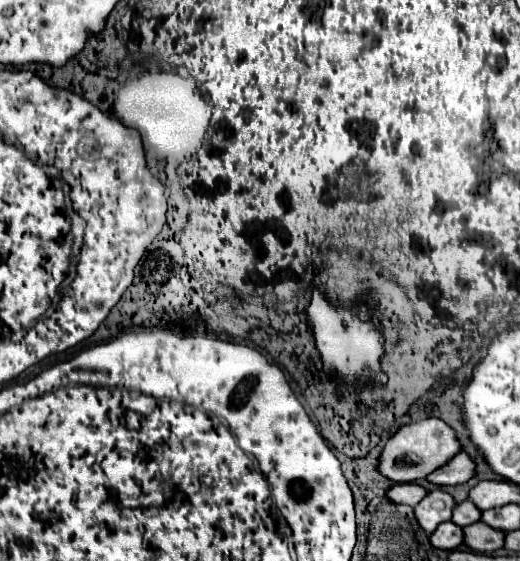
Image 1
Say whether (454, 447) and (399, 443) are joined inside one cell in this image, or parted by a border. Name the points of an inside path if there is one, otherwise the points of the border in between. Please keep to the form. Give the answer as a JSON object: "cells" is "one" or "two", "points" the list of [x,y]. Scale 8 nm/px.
{"cells":"one","points":[[418,451]]}

